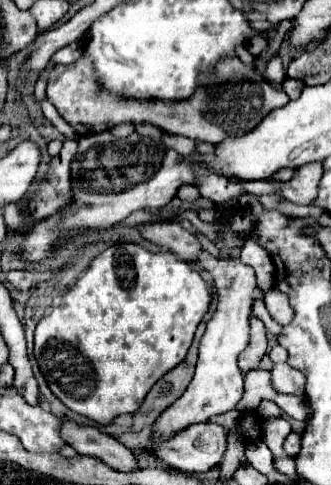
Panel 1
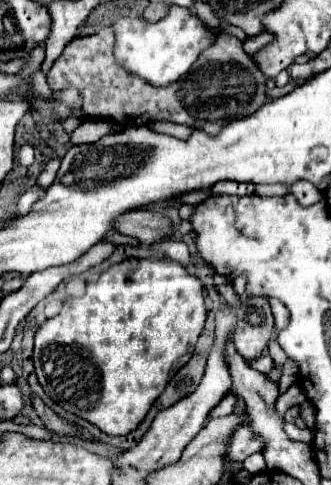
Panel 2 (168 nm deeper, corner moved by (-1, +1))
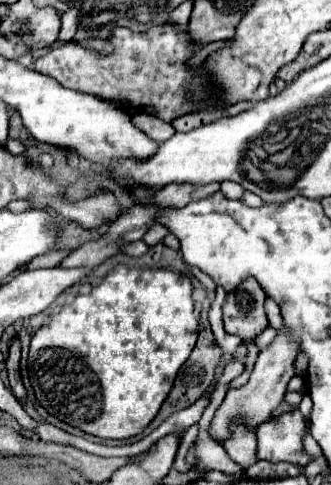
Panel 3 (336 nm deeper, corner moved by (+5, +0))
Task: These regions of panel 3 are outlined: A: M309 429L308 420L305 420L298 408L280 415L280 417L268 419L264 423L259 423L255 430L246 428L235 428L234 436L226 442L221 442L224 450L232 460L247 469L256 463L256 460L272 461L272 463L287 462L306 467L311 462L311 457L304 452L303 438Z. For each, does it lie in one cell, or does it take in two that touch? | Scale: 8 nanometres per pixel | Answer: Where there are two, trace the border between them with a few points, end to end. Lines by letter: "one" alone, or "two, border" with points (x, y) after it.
A: two, border (254, 430), (254, 456), (257, 459)

